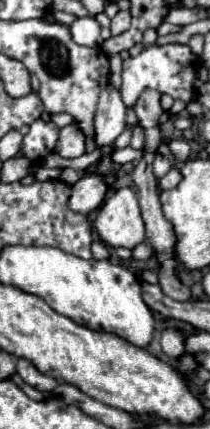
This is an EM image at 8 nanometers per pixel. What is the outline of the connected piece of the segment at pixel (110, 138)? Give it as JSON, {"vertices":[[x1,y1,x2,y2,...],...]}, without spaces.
{"vertices":[[109,85,101,91,99,105,95,111,95,145,97,149,113,145,113,141,125,131,125,103,121,93]]}

